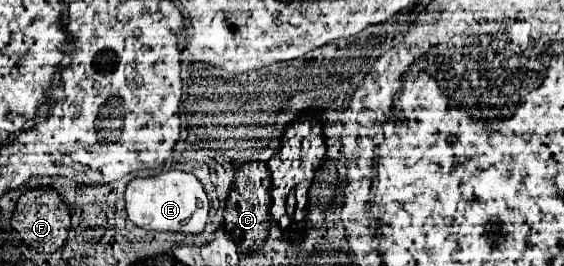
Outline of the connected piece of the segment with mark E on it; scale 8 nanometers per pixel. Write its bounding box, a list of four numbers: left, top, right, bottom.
[125,170,209,234]

